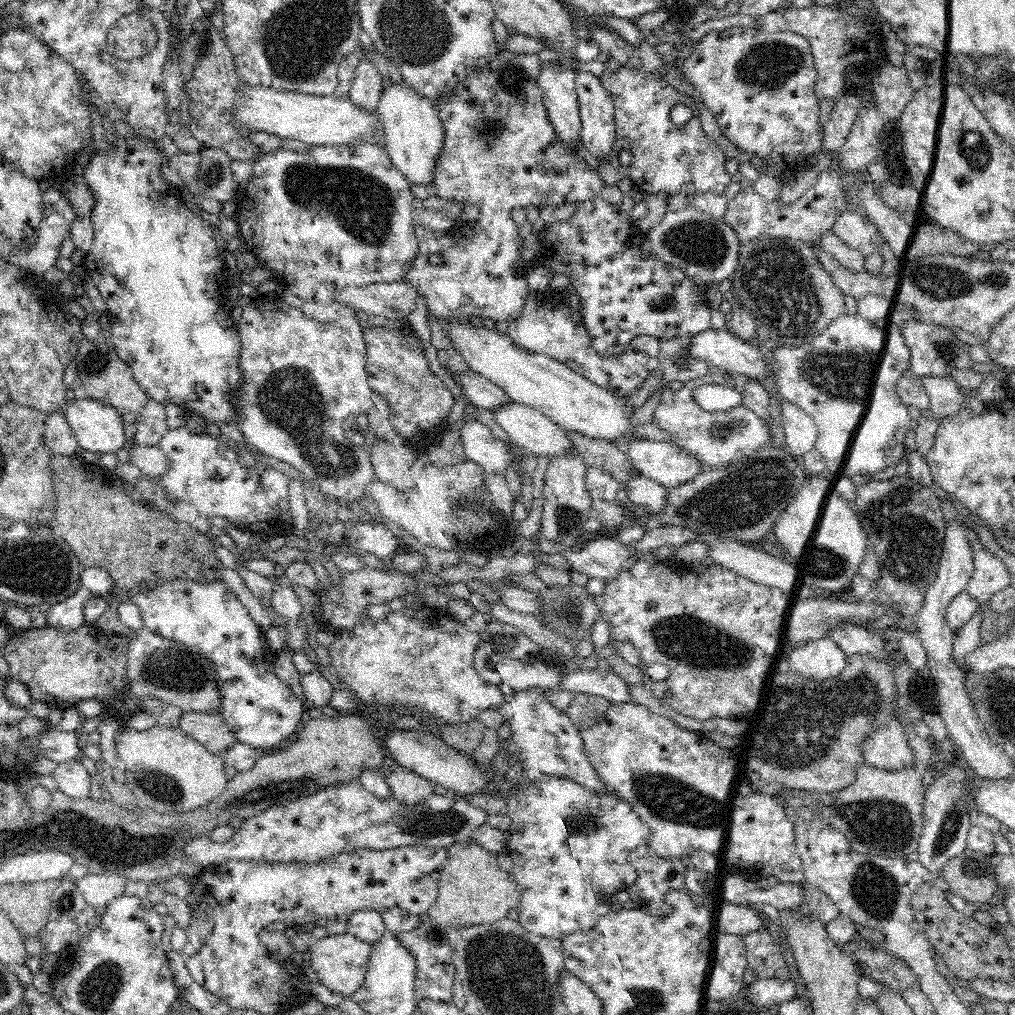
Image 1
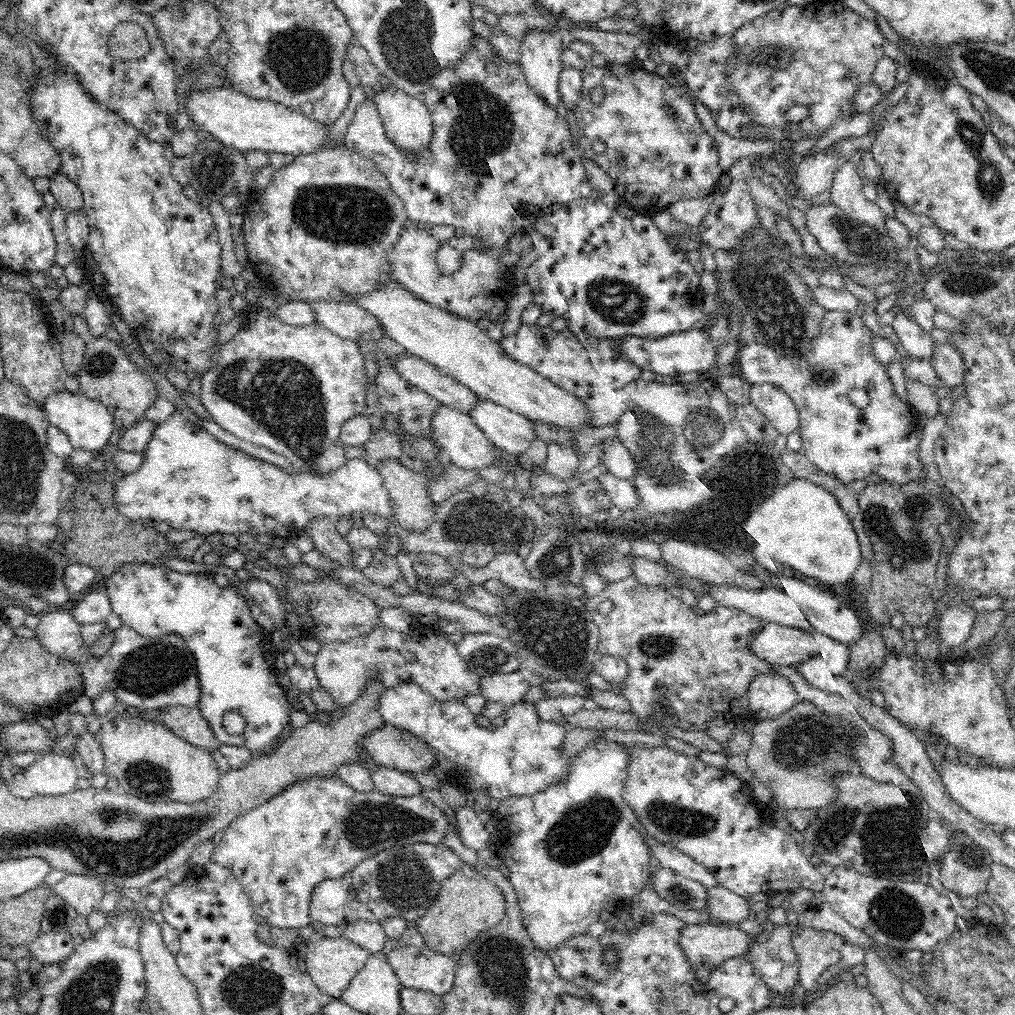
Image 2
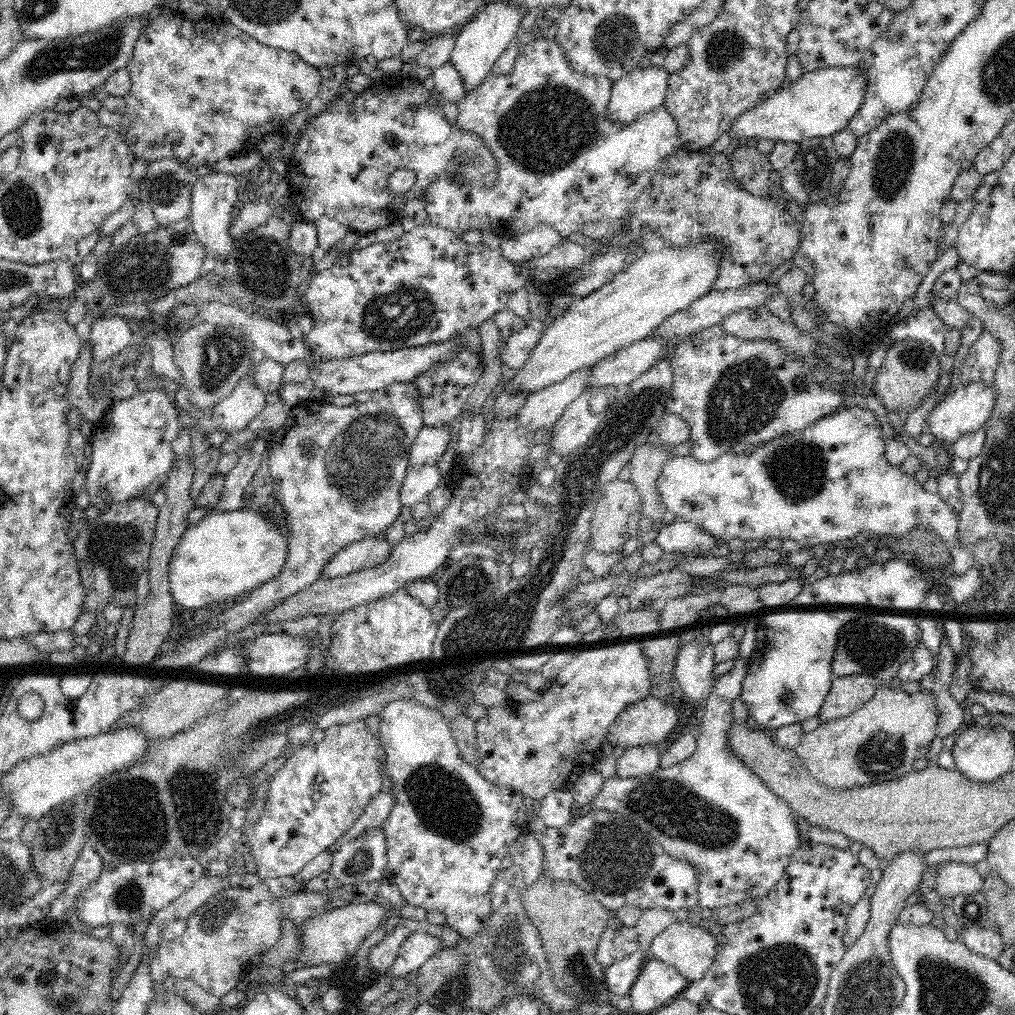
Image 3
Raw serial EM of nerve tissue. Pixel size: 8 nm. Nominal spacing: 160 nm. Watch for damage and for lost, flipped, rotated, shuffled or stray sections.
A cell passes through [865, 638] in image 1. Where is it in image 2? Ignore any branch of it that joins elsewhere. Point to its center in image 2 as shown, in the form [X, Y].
[826, 614]

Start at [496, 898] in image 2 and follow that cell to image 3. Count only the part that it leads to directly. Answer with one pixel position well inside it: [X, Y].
[569, 924]

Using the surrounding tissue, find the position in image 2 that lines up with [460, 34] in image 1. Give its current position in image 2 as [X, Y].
[454, 31]

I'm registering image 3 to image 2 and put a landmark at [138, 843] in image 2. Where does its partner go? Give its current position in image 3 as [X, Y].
[881, 822]

